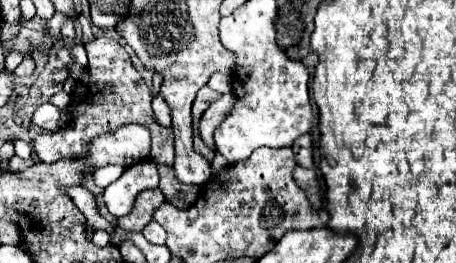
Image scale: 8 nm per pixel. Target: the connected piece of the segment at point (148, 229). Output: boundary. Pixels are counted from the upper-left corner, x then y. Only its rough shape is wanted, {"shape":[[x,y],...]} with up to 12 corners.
{"shape":[[150,221],[144,237],[150,243],[164,245],[166,231],[160,223]]}

